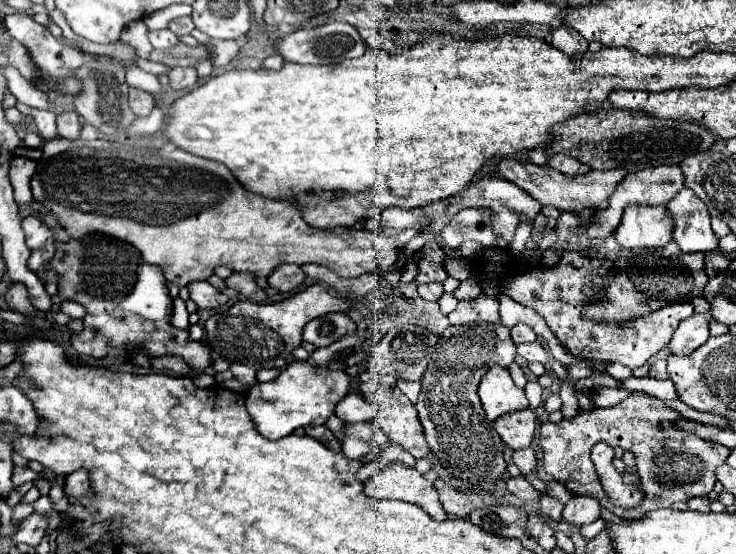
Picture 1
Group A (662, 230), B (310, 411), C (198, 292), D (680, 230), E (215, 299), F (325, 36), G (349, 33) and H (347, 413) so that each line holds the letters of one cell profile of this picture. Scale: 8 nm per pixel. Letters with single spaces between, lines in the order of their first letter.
A
B
C E
D
F G
H

